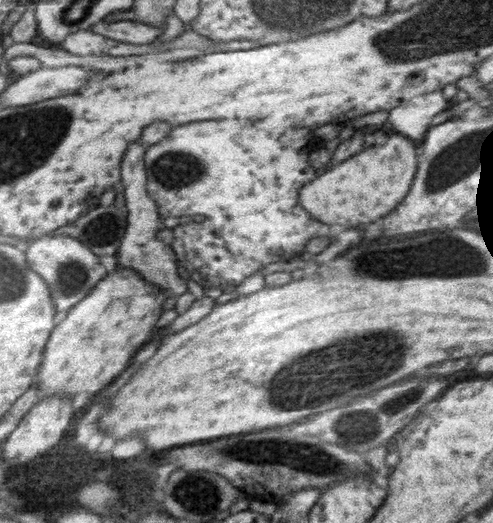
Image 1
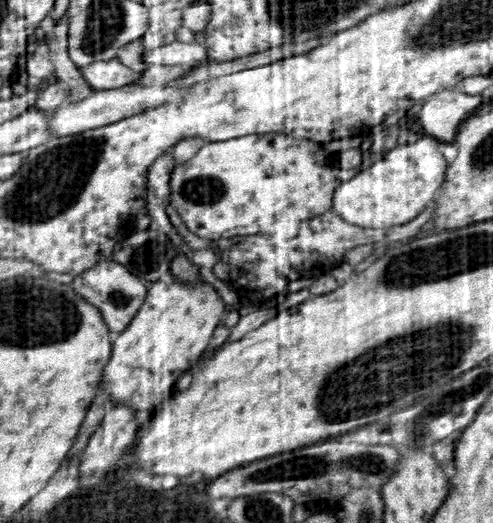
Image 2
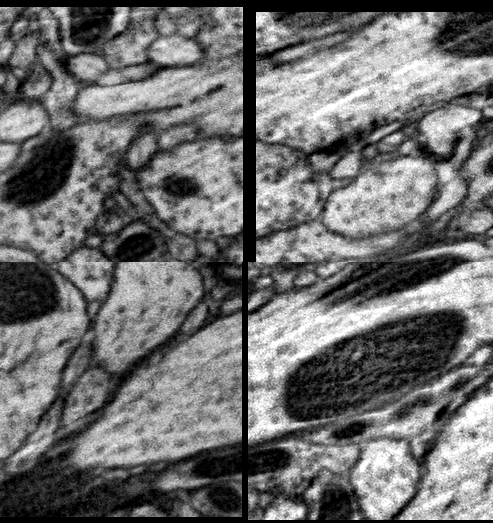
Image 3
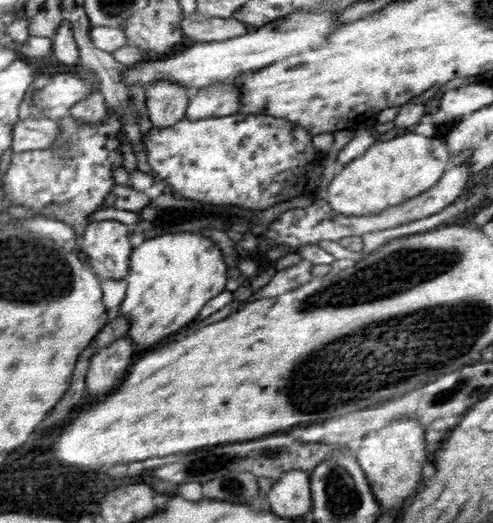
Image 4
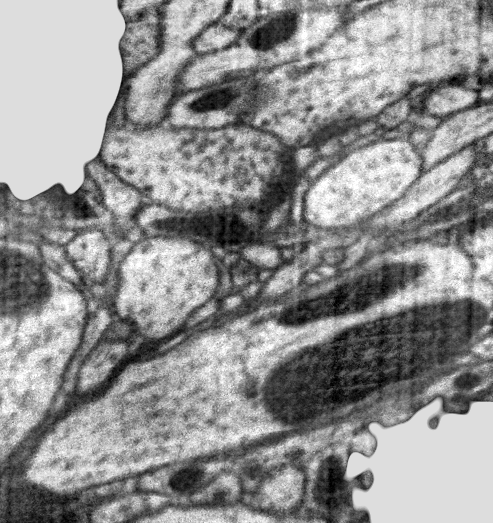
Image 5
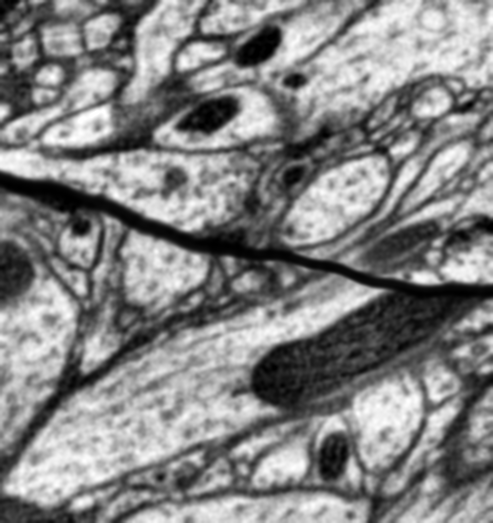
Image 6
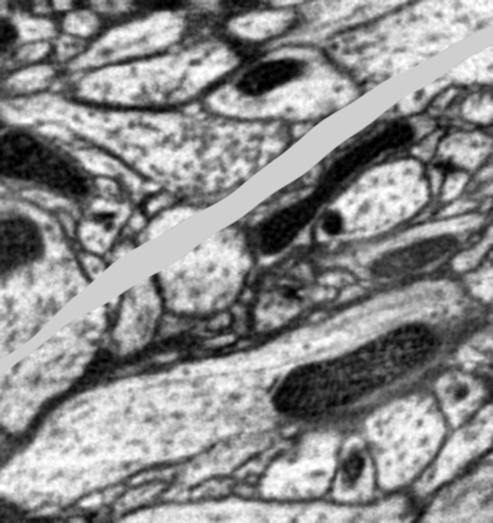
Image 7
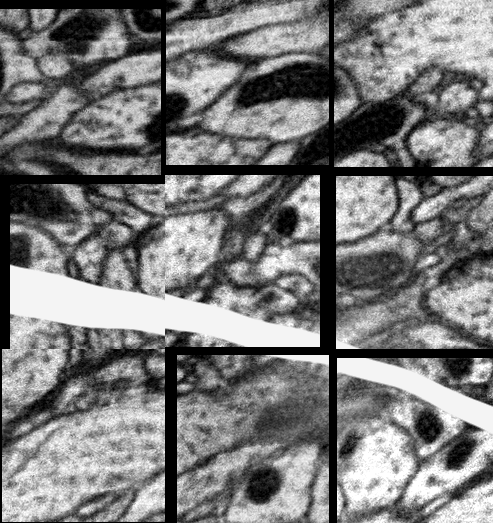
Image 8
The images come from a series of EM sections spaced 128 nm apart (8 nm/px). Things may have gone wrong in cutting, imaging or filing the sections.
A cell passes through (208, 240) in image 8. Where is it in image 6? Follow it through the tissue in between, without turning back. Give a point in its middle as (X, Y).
(162, 259)

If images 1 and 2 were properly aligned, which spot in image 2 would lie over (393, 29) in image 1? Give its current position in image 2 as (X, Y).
(411, 29)

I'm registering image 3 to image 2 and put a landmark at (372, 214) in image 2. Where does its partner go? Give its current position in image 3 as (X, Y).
(365, 227)

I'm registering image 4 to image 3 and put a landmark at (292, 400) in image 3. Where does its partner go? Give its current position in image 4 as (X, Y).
(303, 393)

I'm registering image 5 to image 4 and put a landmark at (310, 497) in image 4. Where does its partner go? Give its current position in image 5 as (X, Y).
(302, 507)

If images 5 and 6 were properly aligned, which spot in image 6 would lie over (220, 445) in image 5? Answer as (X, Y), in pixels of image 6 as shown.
(218, 442)

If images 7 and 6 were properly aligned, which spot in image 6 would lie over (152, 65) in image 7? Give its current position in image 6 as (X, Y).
(117, 103)

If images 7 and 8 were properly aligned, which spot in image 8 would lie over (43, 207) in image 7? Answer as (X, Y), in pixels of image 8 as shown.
(38, 239)

